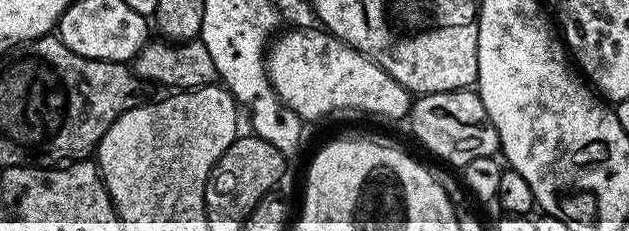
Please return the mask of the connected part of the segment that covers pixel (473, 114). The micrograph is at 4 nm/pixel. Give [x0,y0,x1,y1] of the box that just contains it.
[408,88,499,166]

